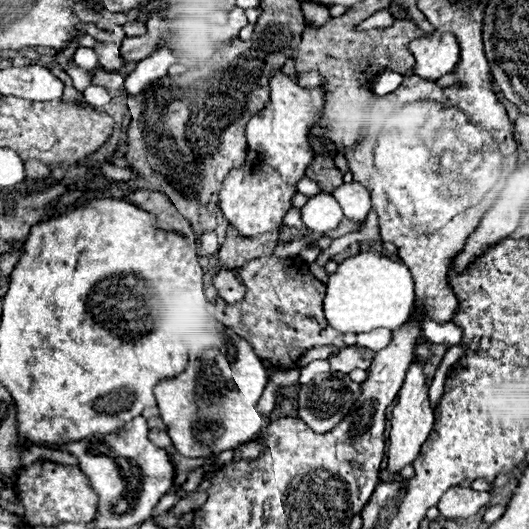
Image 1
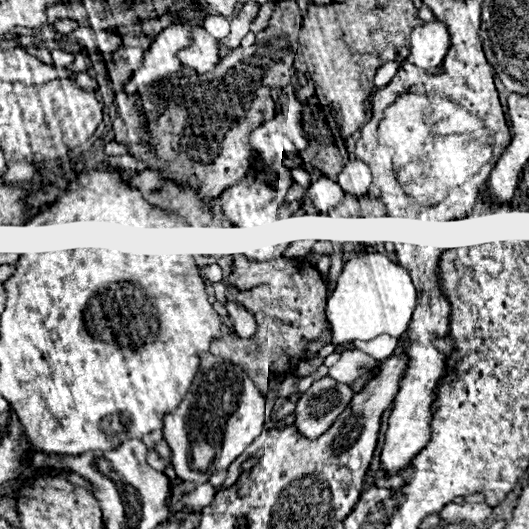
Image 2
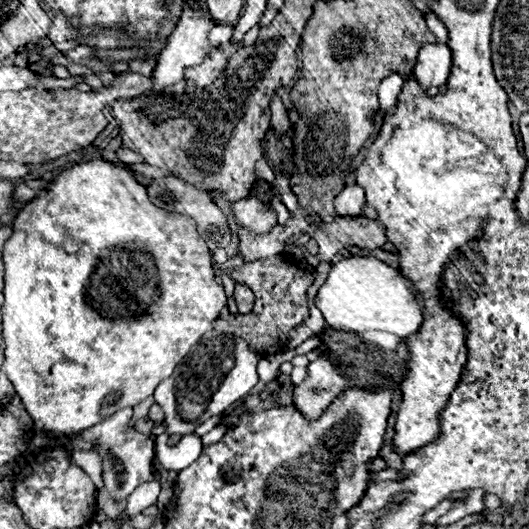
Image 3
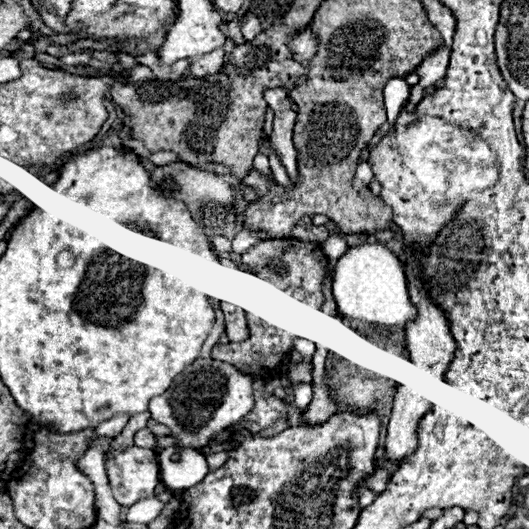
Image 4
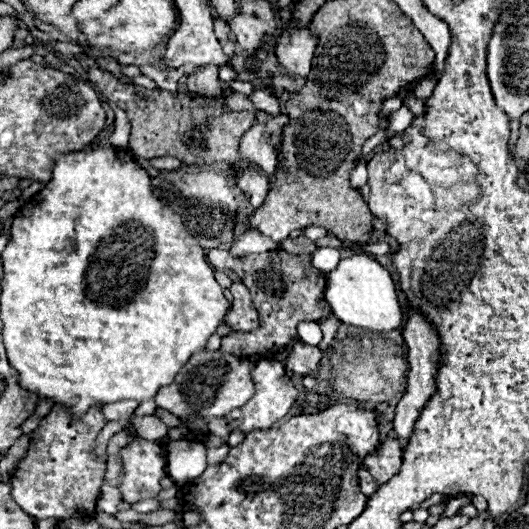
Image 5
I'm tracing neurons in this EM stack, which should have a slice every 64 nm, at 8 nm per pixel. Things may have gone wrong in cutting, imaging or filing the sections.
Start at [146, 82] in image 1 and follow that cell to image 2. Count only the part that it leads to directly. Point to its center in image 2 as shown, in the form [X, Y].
[160, 60]

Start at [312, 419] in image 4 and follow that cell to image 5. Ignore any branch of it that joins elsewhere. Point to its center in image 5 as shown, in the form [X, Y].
[329, 328]

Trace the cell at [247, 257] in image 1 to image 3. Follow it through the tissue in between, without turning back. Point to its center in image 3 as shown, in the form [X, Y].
[343, 43]

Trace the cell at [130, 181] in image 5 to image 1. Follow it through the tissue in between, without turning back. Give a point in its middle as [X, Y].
[97, 311]

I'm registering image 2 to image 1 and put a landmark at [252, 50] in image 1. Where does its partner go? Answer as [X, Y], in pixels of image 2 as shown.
[254, 62]

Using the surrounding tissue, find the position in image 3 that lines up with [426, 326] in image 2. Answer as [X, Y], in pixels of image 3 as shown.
[442, 335]

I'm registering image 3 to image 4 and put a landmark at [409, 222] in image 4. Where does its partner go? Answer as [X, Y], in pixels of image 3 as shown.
[405, 239]

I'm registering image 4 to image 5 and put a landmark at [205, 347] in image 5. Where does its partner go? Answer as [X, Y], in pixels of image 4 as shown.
[197, 361]

